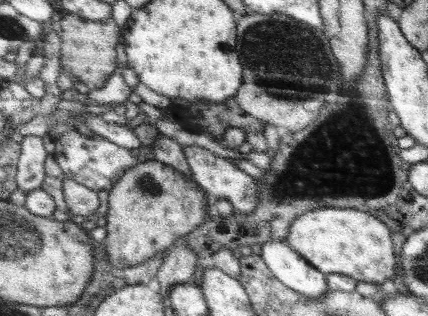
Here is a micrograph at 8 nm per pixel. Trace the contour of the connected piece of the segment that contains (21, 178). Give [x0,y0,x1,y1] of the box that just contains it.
[18,136,50,194]

